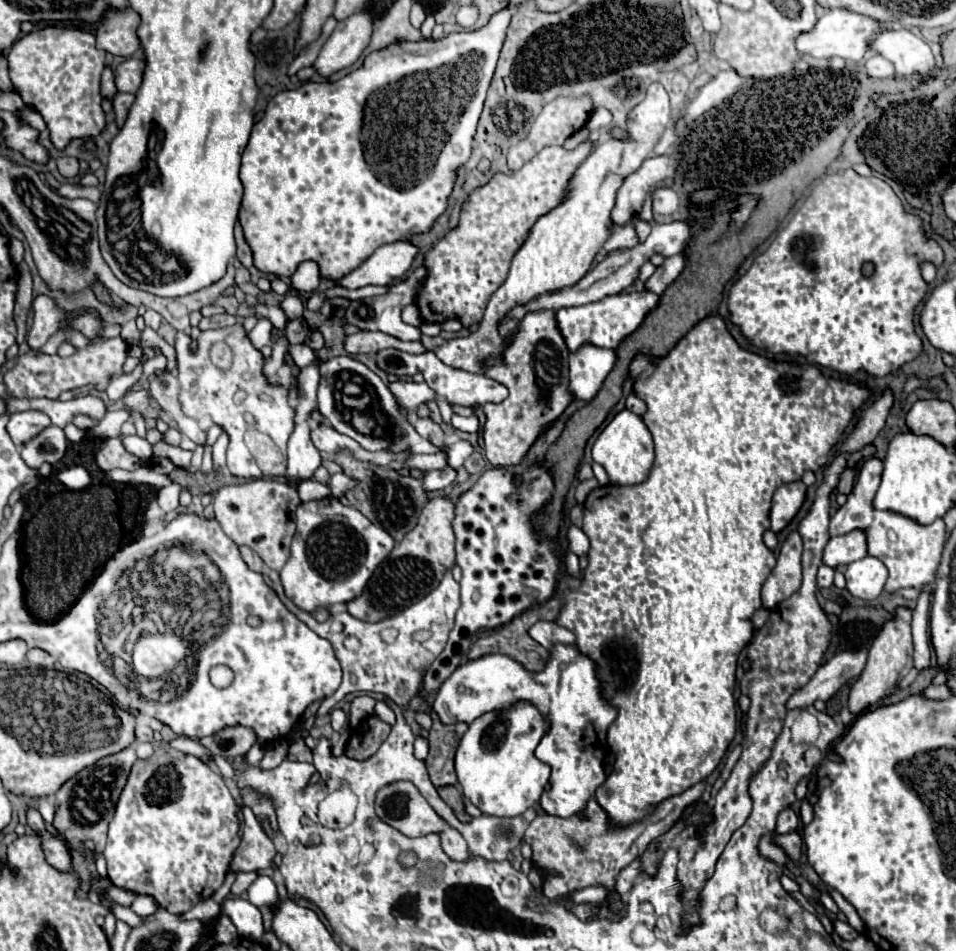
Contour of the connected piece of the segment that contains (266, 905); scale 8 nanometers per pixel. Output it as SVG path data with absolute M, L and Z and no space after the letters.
M259 876L247 890L247 898L251 904L255 904L263 914L263 926L269 932L271 922L275 916L275 910L279 906L279 896L273 880L269 876Z

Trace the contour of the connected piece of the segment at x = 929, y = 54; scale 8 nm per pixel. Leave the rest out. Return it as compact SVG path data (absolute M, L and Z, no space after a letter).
M887 30L877 34L871 50L891 60L897 76L927 76L937 68L937 58L931 46L909 30Z

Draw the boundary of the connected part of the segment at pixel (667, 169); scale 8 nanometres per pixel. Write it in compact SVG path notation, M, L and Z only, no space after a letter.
M667 154L645 158L639 170L629 174L623 180L621 188L617 190L615 206L611 210L611 224L623 226L631 218L635 218L641 212L649 190L661 180L667 180L673 176L675 176L675 168L671 166L671 160Z

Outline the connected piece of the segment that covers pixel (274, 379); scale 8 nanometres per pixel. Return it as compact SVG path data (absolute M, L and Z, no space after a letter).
M281 336L279 340L275 340L275 350L273 354L265 360L265 366L263 366L263 376L267 378L267 382L271 386L281 386L281 378L279 378L279 368L283 364L283 358L285 358L285 352L287 352L287 338Z

